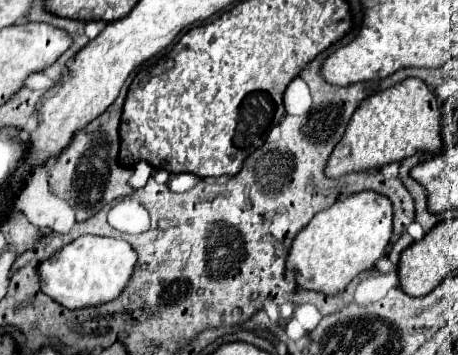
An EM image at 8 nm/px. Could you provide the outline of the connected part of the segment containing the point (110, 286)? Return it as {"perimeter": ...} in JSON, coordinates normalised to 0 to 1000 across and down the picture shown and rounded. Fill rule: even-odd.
{"perimeter":[[[183,662],[135,696],[118,724],[87,741],[87,814],[148,870],[210,865],[266,831],[266,820],[284,797],[297,735],[301,713],[284,696],[284,685],[245,668]]]}

